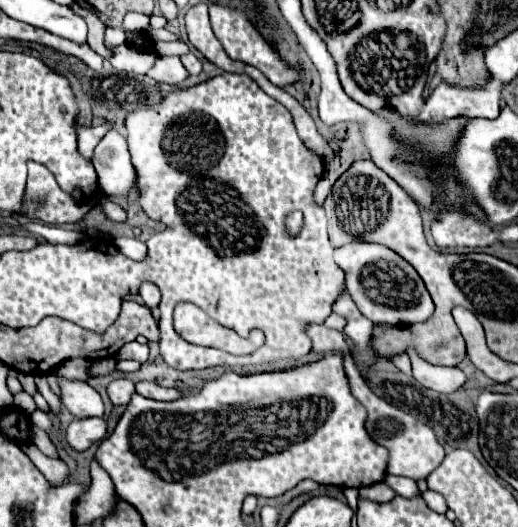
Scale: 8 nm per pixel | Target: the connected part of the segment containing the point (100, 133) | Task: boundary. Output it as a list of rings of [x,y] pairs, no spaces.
[[[104,124],[104,126],[98,126],[98,128],[76,128],[76,132],[78,132],[78,142],[80,142],[78,152],[80,152],[86,160],[90,160],[96,144],[100,142],[100,138],[104,138],[104,134],[106,134],[108,130],[112,130],[110,124]]]

